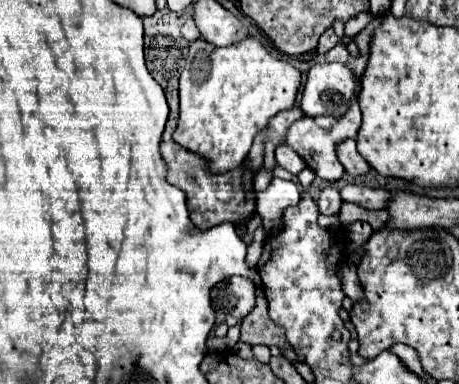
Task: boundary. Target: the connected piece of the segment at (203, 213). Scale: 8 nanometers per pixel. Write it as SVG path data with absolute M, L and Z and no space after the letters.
M263 128L255 136L253 146L251 146L245 162L241 166L237 166L235 170L229 170L225 174L209 172L209 160L207 158L193 154L193 152L187 152L183 146L175 144L173 140L161 142L161 156L169 164L167 180L187 194L187 206L191 210L191 220L195 226L199 226L203 230L211 228L215 224L223 224L223 222L233 222L233 224L241 226L255 214L253 178L255 178L257 170L261 168L261 162L265 156L267 132L269 132L269 128Z

